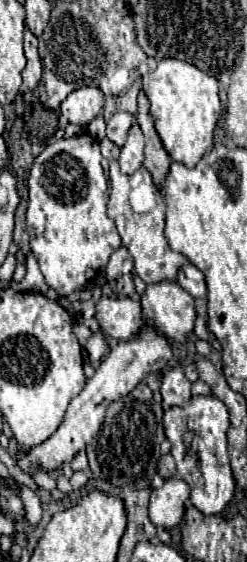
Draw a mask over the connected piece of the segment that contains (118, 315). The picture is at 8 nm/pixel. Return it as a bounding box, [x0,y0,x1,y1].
[96,297,148,341]

